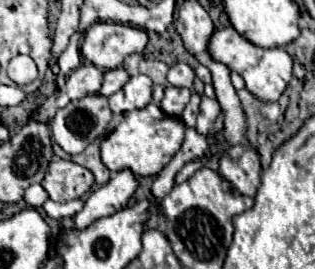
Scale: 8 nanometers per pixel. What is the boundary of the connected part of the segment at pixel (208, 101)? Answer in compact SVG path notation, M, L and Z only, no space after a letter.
M203 97L201 99L201 111L197 115L197 127L195 129L199 133L207 135L209 129L213 127L213 123L215 123L215 119L219 117L219 113L221 113L219 101L217 99L211 99L211 97Z

